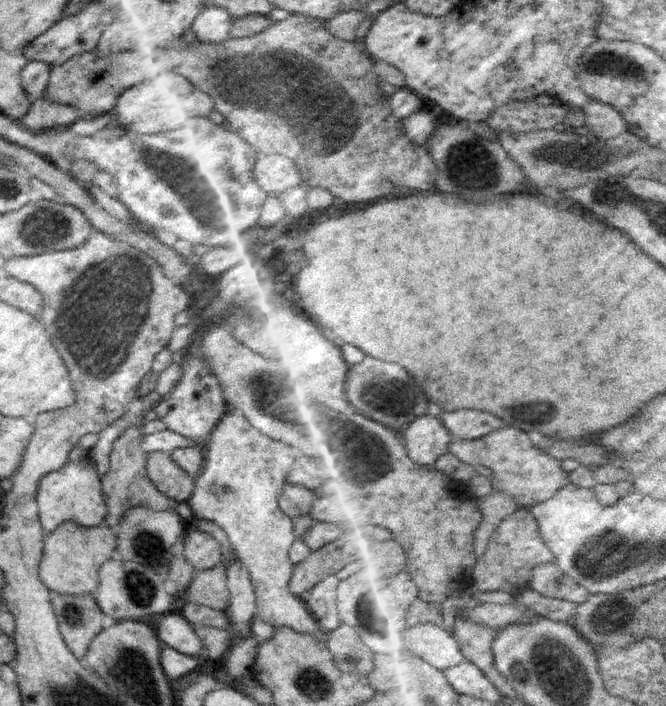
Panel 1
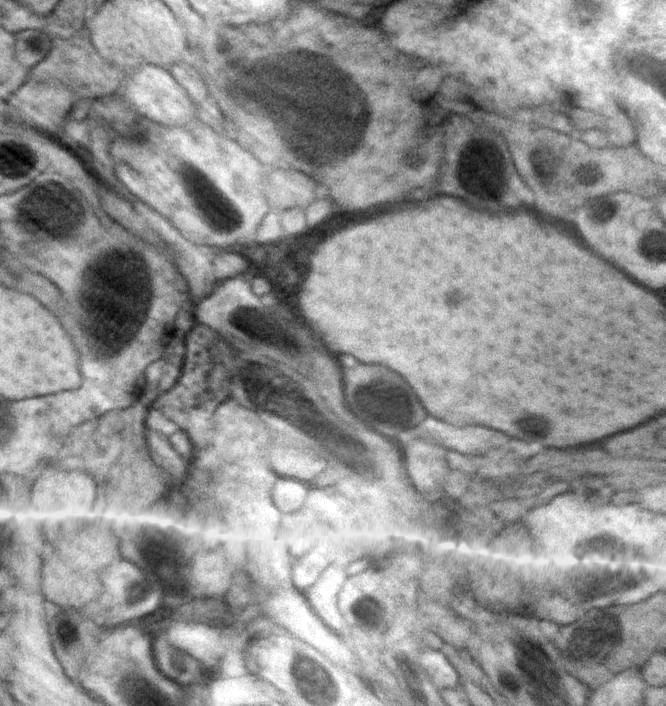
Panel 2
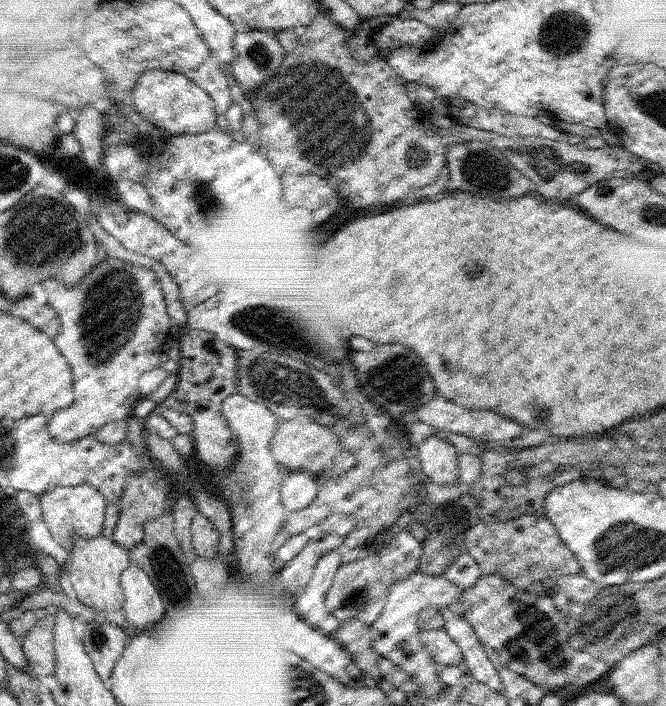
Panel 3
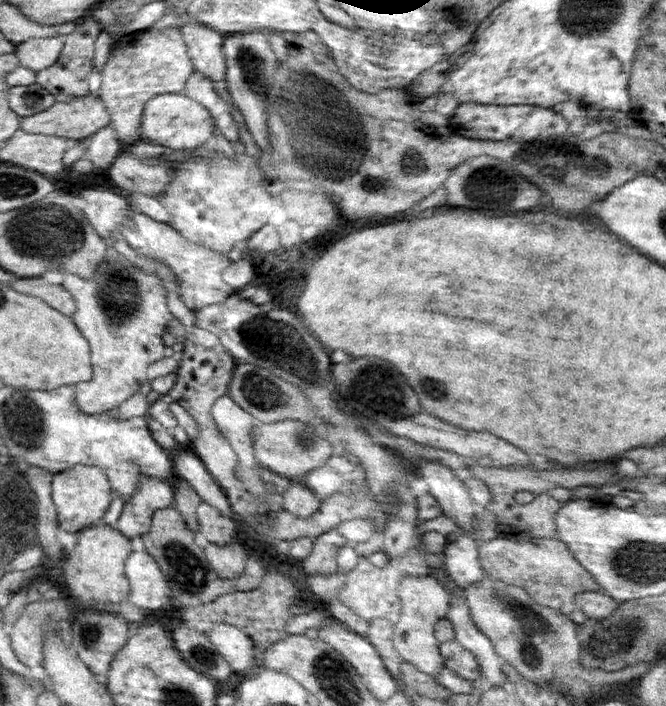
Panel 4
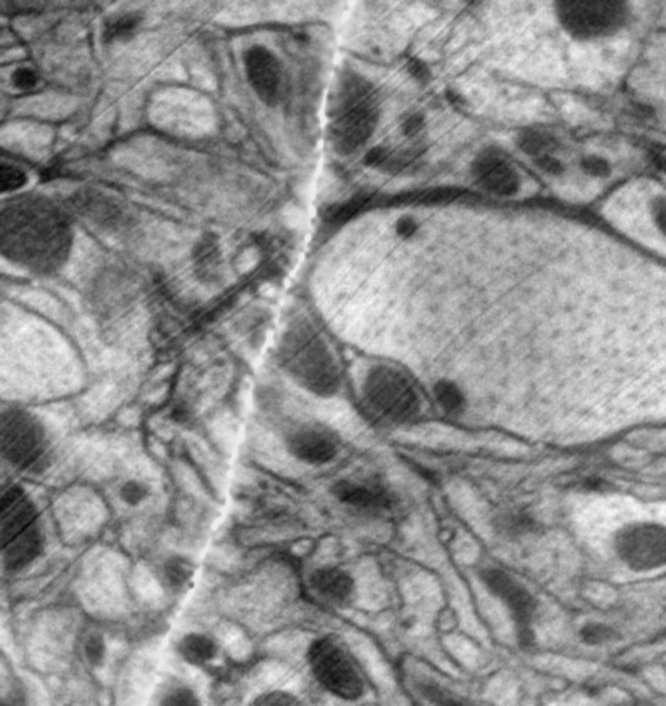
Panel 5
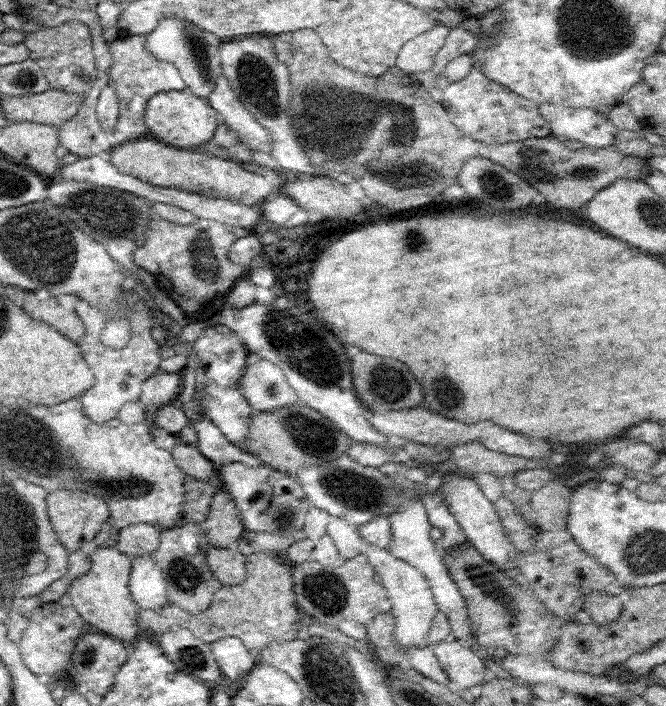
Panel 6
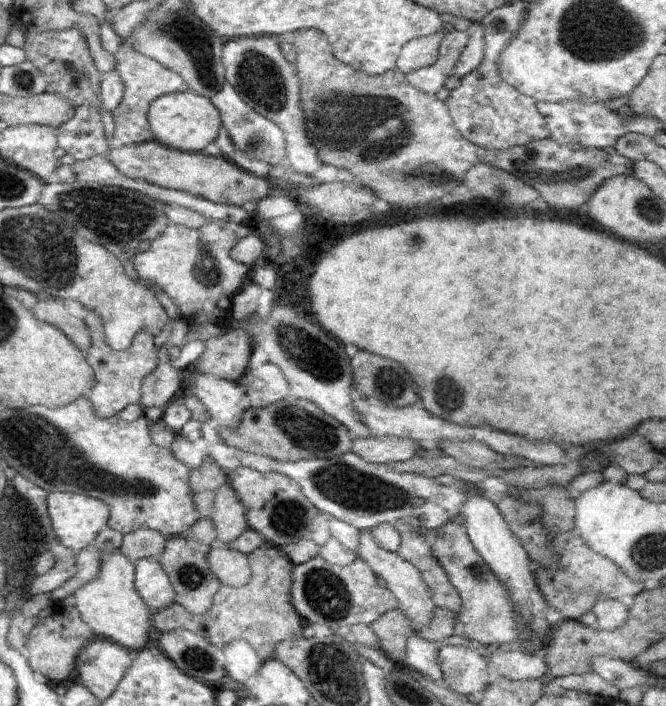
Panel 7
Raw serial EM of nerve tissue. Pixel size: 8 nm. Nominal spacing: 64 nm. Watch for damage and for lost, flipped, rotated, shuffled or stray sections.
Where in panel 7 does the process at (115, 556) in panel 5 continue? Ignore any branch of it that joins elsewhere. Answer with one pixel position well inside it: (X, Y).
(110, 605)

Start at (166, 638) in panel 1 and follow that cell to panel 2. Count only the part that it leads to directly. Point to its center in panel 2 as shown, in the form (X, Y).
(200, 639)

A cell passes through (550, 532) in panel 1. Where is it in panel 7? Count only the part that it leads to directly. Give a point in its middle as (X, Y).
(647, 540)

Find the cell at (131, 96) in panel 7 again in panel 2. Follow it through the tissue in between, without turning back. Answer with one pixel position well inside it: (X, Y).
(138, 28)

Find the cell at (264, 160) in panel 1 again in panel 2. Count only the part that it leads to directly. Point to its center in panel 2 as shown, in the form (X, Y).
(286, 190)

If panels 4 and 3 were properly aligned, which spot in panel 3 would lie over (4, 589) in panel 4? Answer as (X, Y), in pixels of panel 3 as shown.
(18, 604)

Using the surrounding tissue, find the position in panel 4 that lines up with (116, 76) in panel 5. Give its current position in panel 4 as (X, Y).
(119, 94)

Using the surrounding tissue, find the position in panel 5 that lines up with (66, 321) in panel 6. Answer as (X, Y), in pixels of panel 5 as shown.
(61, 313)

